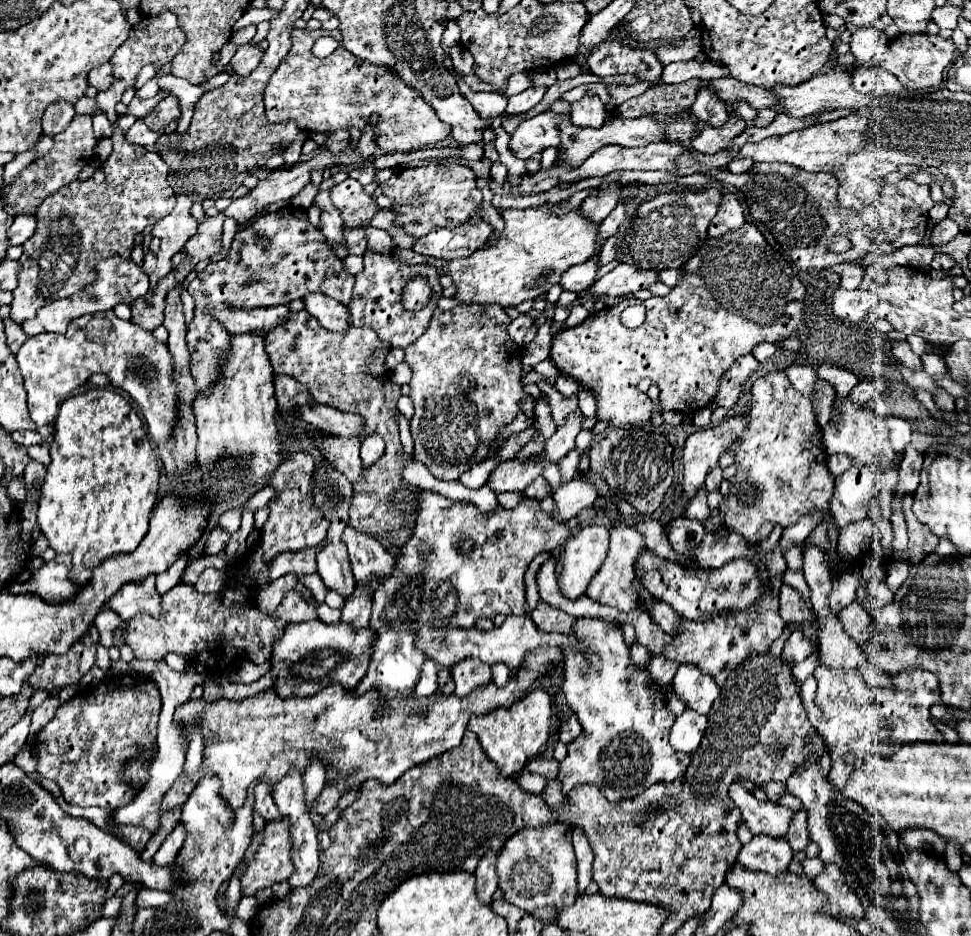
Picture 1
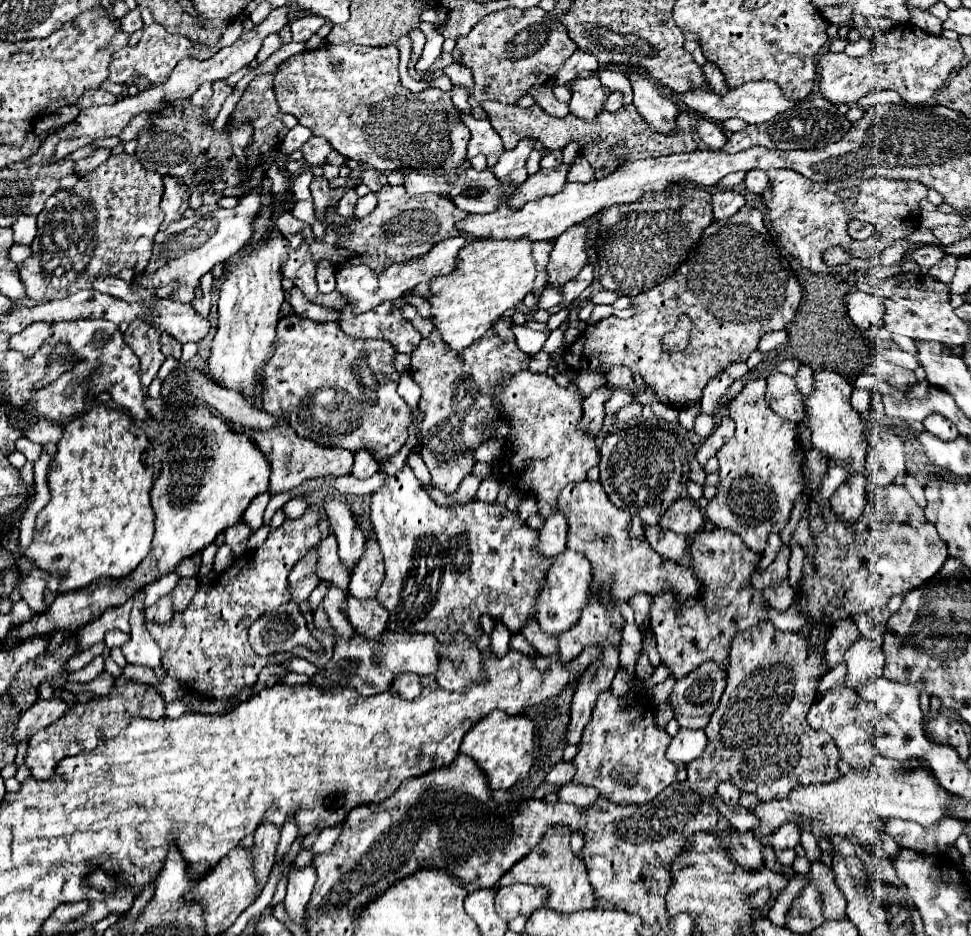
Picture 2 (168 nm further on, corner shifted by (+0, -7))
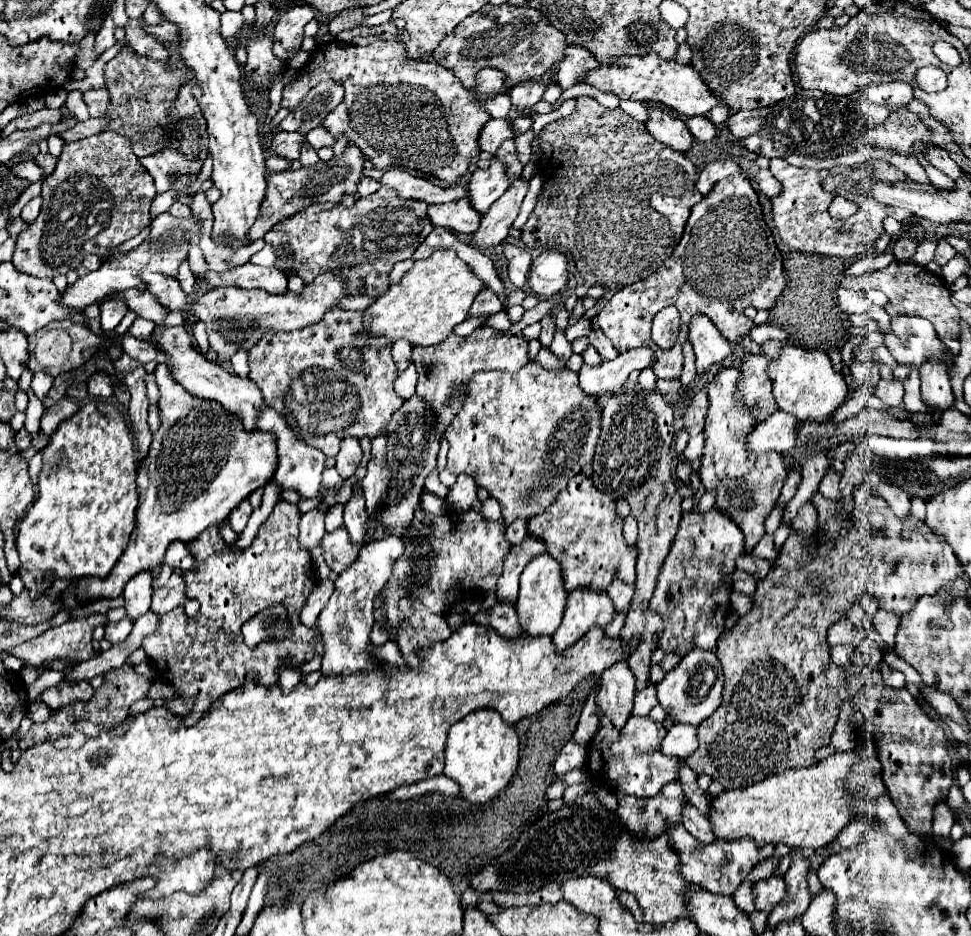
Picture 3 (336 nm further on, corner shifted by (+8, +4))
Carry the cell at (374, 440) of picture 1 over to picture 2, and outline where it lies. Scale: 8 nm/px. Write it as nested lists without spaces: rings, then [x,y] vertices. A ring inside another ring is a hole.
[[[357,450],[353,456],[353,468],[351,474],[359,480],[365,480],[369,476],[373,476],[379,470],[379,462],[373,458],[373,454],[369,454],[367,450]]]

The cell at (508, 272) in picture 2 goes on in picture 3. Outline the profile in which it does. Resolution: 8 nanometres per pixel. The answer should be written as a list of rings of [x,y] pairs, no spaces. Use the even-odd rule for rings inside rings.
[[[435,249],[431,257],[415,261],[397,285],[391,285],[385,295],[365,309],[365,329],[373,335],[387,335],[391,341],[405,337],[411,345],[439,345],[455,325],[467,319],[473,299],[485,287],[453,249]]]

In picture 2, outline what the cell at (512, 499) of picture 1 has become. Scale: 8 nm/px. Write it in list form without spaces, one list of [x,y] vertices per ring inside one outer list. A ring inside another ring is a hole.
[[[485,478],[475,494],[475,500],[481,500],[481,502],[495,502],[497,498],[497,492],[499,492],[499,484],[495,478]]]

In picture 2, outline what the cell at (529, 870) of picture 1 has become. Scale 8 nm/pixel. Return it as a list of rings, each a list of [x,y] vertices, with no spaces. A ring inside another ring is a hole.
[[[549,830],[541,844],[537,844],[525,858],[521,858],[501,880],[499,886],[509,886],[509,884],[533,884],[533,886],[543,886],[549,892],[547,906],[557,910],[557,912],[579,912],[579,910],[593,910],[597,900],[593,894],[593,886],[589,884],[587,878],[587,868],[581,858],[577,858],[571,848],[569,848],[569,834]]]

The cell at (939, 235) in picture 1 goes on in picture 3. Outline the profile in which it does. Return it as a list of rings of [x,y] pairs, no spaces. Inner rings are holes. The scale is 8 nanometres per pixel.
[[[901,237],[901,239],[897,239],[895,245],[893,245],[893,255],[895,255],[895,259],[899,259],[899,261],[909,261],[909,259],[915,255],[917,245],[919,245],[919,241],[913,239],[913,237]]]

